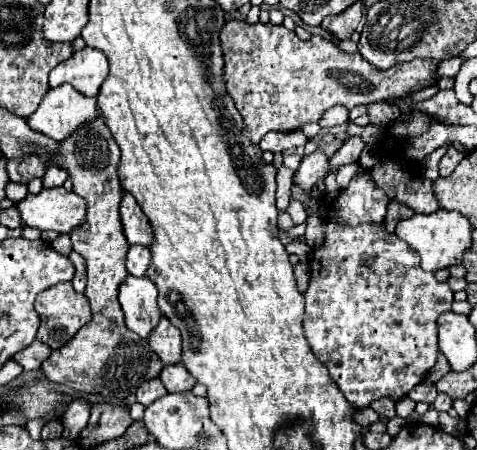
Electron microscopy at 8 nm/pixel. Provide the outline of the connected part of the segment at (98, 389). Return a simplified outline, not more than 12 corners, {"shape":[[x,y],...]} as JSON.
{"shape":[[104,118],[60,142],[88,202],[70,238],[92,320],[40,368],[78,394],[128,400],[160,374],[126,328],[120,150]]}

